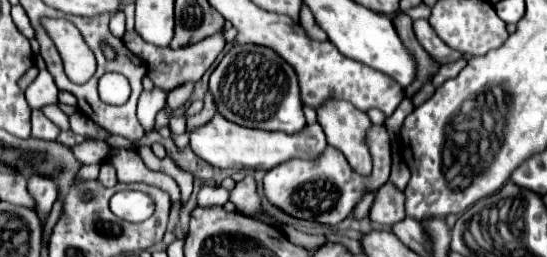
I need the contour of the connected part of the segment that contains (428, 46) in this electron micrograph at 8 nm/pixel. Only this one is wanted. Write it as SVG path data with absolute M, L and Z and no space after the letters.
M415 20L413 22L413 30L415 30L415 36L417 40L421 42L421 46L441 64L447 64L447 62L453 62L453 60L459 60L461 54L457 50L451 50L437 34L435 30L429 26L427 20Z

